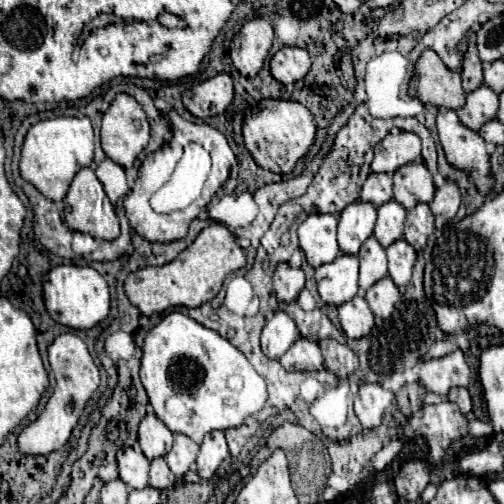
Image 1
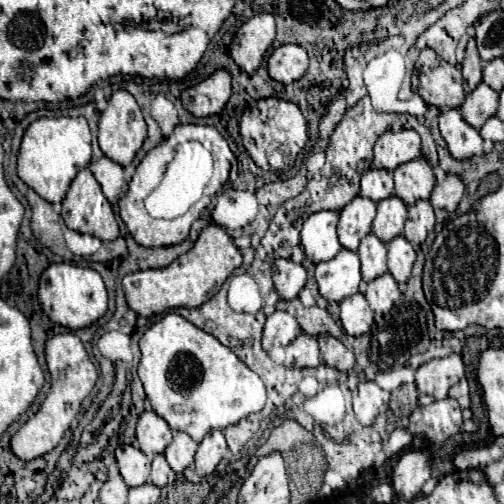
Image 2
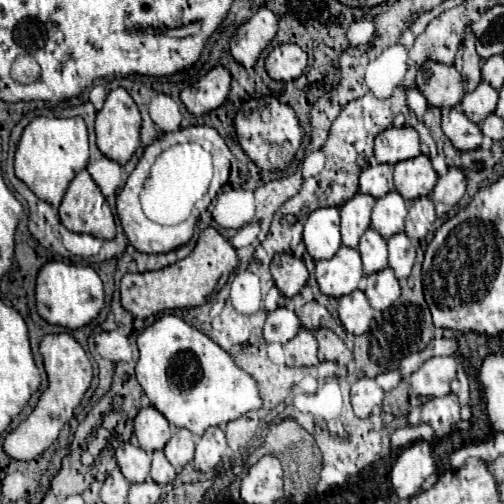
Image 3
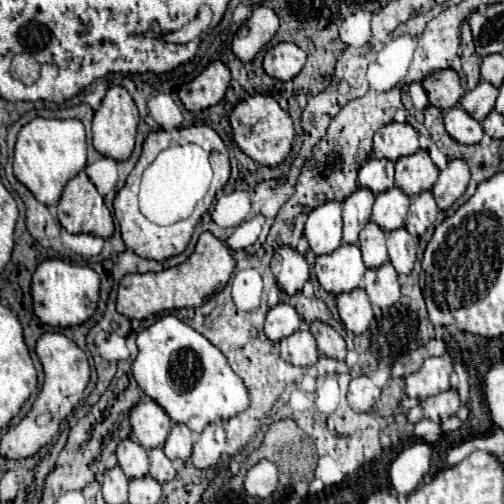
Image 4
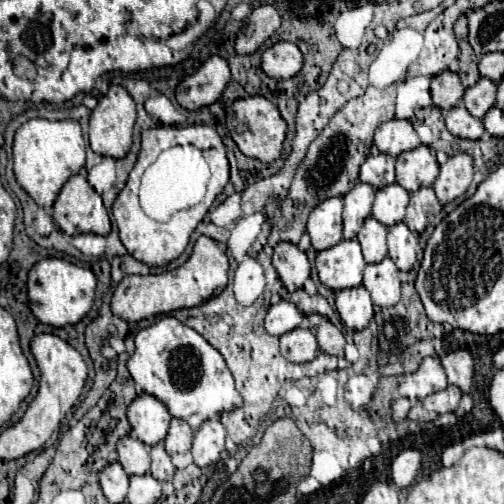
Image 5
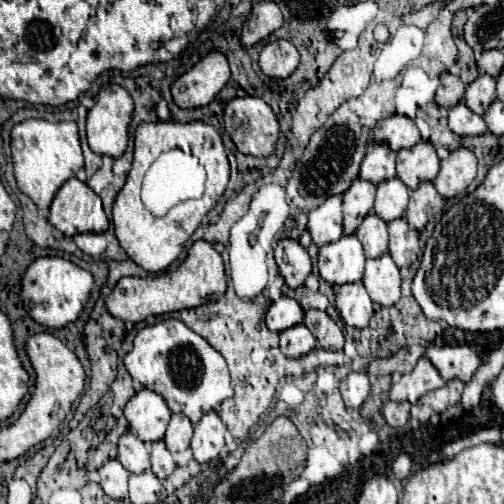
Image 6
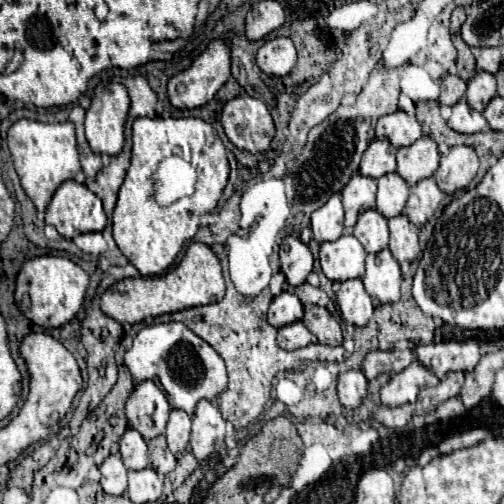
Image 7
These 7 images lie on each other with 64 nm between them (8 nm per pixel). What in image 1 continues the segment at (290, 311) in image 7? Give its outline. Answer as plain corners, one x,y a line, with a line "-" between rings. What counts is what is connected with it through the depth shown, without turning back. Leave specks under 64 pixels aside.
274,312
262,330
262,352
270,358
280,358
298,336
296,322
286,312

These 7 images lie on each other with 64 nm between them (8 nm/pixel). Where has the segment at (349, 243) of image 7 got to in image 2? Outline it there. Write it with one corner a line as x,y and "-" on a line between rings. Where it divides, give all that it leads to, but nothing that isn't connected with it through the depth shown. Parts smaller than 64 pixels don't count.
342,248
332,260
316,264
316,282
326,300
340,302
358,292
362,274
356,252

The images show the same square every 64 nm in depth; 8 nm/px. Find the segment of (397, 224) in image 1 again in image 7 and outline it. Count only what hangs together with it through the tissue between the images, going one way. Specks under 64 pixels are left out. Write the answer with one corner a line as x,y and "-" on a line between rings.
390,172
378,178
378,194
376,194
376,210
386,218
398,216
404,210
408,200
410,186
398,172

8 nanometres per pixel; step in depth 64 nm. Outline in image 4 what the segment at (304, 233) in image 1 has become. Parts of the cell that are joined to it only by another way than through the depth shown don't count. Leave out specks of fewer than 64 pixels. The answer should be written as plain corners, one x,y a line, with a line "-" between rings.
336,200
324,202
308,216
304,236
310,250
320,256
336,250
342,244
342,206

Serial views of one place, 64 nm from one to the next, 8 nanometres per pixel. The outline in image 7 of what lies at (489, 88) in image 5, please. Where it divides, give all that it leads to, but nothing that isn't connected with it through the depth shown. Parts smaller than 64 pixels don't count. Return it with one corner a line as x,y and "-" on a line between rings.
476,72
476,76
468,82
468,90
466,90
466,100
468,104
482,112
486,108
486,104
496,96
496,78
490,72

